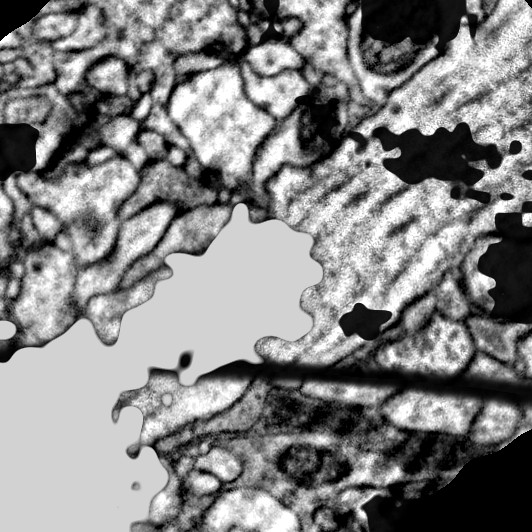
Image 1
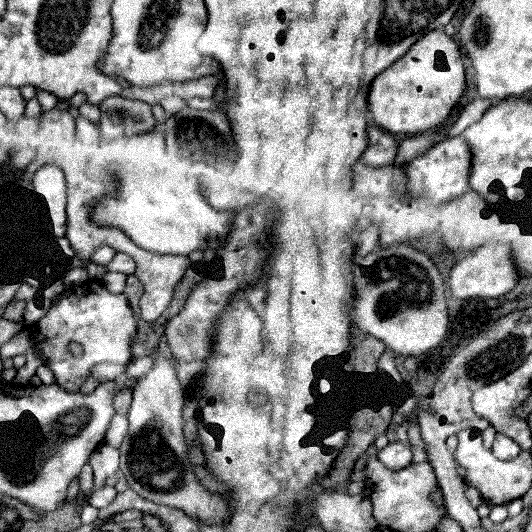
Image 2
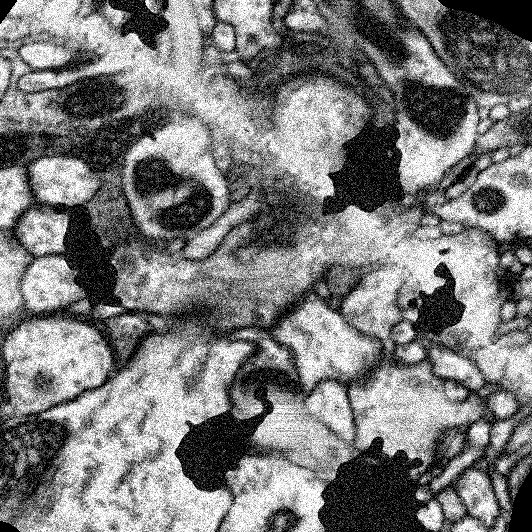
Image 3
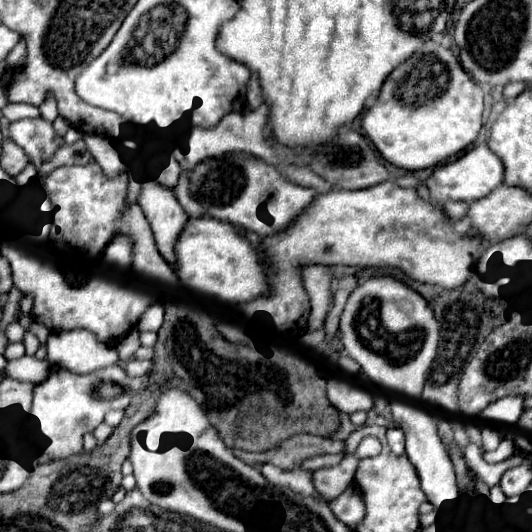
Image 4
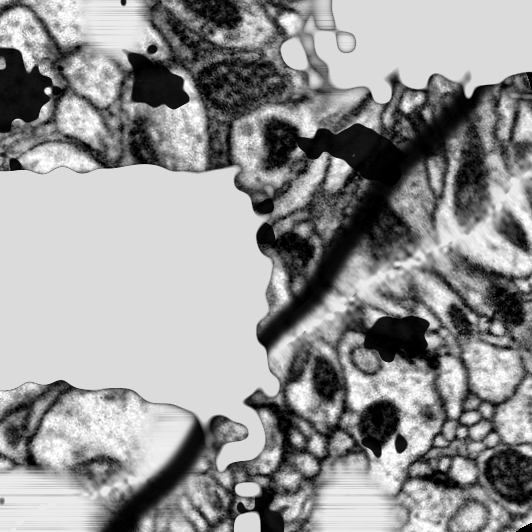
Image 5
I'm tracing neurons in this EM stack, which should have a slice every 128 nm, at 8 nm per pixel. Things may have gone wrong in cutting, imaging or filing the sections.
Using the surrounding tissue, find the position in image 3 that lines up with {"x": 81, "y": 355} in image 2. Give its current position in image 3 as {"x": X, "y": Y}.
{"x": 469, "y": 259}

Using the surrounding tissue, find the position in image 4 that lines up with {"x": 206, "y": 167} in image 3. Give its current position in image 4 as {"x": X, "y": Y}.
{"x": 362, "y": 355}

